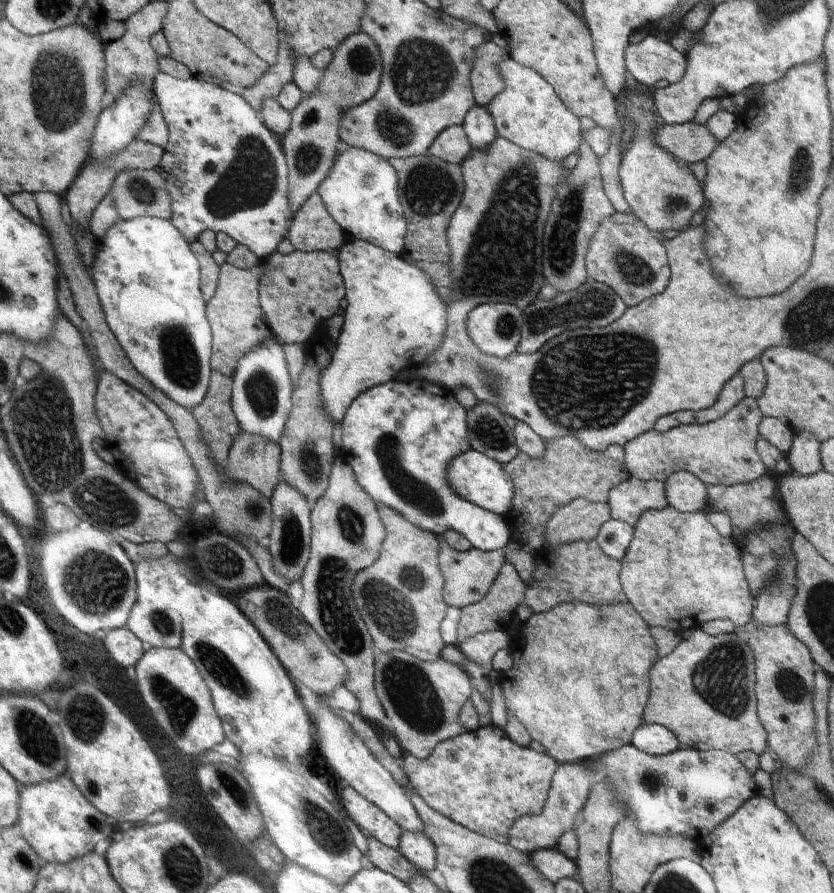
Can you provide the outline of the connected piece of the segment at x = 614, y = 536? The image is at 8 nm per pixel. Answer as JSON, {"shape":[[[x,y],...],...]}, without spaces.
{"shape":[[[611,518],[600,527],[595,541],[609,557],[621,562],[632,537],[633,529],[628,523]]]}

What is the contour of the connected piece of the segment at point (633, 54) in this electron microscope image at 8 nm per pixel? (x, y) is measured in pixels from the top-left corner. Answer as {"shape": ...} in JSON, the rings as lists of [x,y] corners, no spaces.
{"shape":[[[647,34],[639,43],[625,48],[625,66],[638,83],[654,90],[658,80],[678,82],[685,73],[687,60],[673,42]]]}

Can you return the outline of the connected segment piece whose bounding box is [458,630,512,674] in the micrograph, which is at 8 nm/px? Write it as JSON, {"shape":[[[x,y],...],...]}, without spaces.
{"shape":[[[495,630],[477,634],[465,640],[458,648],[474,660],[476,670],[488,673],[492,670],[492,661],[498,651],[508,650],[511,637],[506,630]]]}

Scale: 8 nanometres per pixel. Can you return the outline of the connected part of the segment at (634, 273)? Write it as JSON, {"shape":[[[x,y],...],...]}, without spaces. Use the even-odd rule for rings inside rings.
{"shape":[[[610,217],[602,219],[595,235],[589,240],[585,259],[588,280],[609,286],[626,303],[627,307],[636,306],[647,298],[664,292],[671,277],[671,268],[664,245],[659,237],[642,222],[629,224],[614,222]]]}

